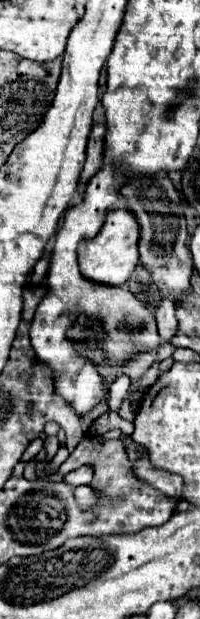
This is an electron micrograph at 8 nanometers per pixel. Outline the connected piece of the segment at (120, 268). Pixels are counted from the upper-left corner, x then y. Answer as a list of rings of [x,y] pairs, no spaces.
[[[113,210],[107,214],[99,234],[91,240],[81,242],[77,256],[79,256],[79,270],[81,276],[95,282],[95,284],[105,284],[105,286],[121,286],[127,282],[127,278],[133,274],[139,262],[139,252],[137,252],[137,220],[129,216],[129,210]]]

